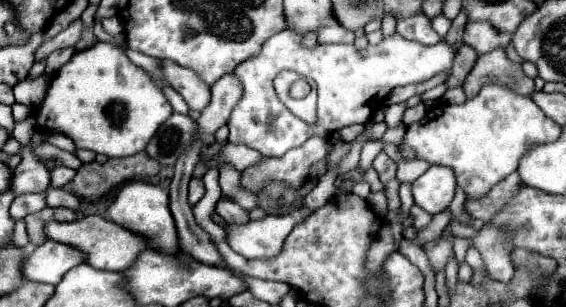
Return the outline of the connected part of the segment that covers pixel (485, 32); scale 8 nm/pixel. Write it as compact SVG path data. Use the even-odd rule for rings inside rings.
M468 22L464 32L464 42L474 46L478 54L490 52L496 46L506 46L510 38L512 38L510 32L500 32L490 22Z

